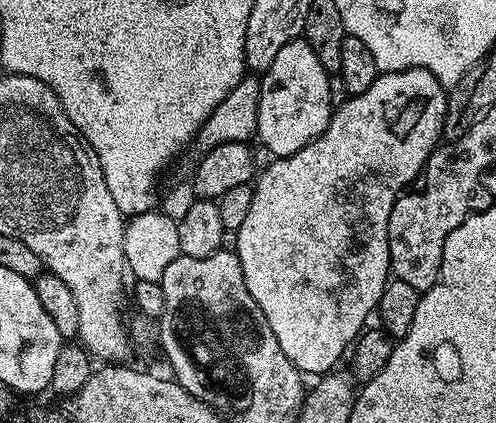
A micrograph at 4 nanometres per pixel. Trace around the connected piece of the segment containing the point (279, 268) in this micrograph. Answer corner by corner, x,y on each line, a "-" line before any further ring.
410,68
404,72
385,72
378,76
365,90
365,94
349,96
347,101
338,105
331,113
331,120
326,130
313,142
309,142
297,154
281,156
272,159
267,169
258,173
253,184
253,203
249,205
249,214
245,222
241,222
239,231
234,233
233,251
239,256
239,265
245,274
245,286
253,296
253,302
261,306
261,314
265,314
265,322
269,322
269,330
273,330
278,345
285,352
285,358
293,362
293,366
304,374
326,374
336,367
335,364
359,339
361,333
368,327
373,313
378,309
379,299
385,290
391,276
391,259
389,258
389,242
387,241
387,227
389,214
393,210
395,201
404,195
405,189
420,179
426,169
427,159
435,151
443,135
443,119
447,113
447,97
444,85
437,77
424,68

